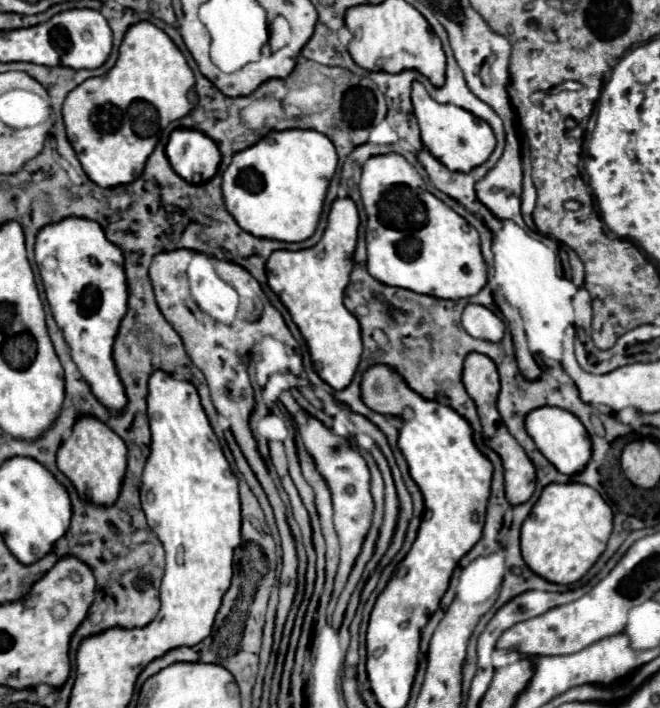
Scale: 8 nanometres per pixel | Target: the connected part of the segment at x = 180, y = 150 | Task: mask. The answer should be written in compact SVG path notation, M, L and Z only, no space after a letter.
M177 128L165 146L171 168L191 184L209 182L221 162L217 144L203 132L193 128Z

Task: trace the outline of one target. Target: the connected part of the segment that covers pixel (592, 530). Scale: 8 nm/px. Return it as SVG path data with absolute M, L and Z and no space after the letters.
M579 482L549 484L541 492L521 528L525 564L541 578L555 584L577 582L603 554L613 528L613 512L597 490Z

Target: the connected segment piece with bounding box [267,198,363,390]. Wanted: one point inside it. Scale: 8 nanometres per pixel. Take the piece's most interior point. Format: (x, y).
(310, 283)

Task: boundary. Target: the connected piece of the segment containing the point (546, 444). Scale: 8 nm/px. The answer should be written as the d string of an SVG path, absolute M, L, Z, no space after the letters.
M545 406L545 408L535 408L525 416L525 430L541 450L541 454L565 476L571 476L575 472L581 472L591 456L591 440L577 416L573 416L567 410Z

